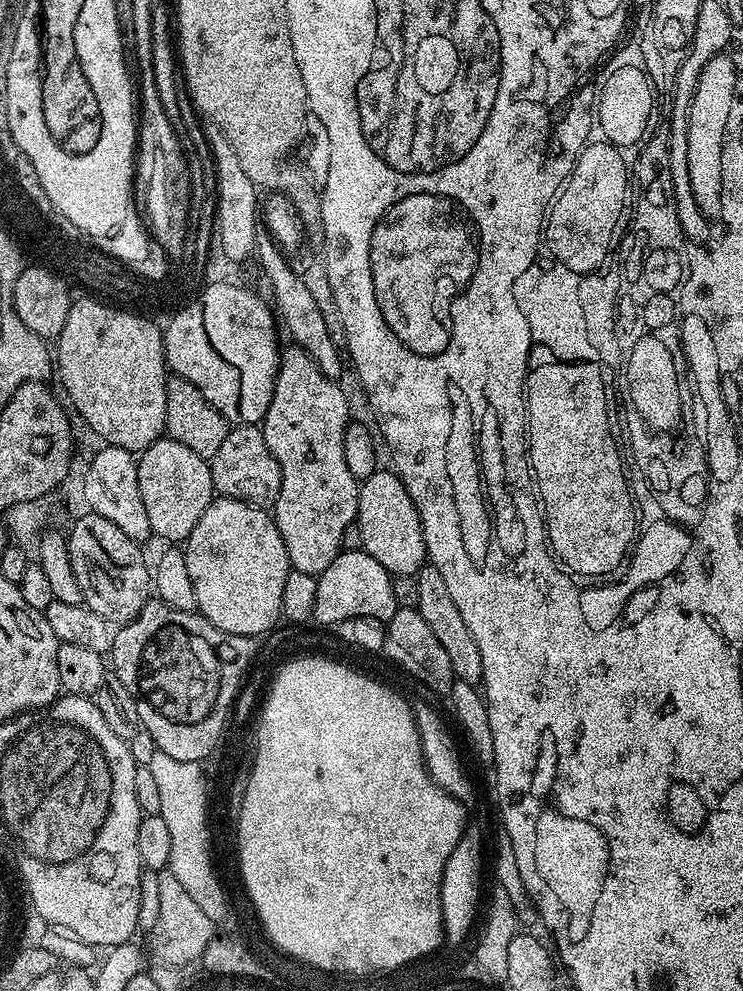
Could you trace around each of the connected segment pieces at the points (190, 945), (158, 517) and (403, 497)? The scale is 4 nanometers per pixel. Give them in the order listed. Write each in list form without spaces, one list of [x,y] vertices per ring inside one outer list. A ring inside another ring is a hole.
[[[170,870],[159,873],[160,881],[158,882],[159,891],[159,913],[158,920],[147,933],[148,944],[147,951],[154,956],[154,960],[161,964],[167,964],[172,967],[188,968],[194,961],[201,961],[203,952],[208,945],[210,934],[210,925],[205,920],[204,912],[194,903],[194,898],[186,894],[182,882],[174,878]]]
[[[161,438],[139,453],[136,469],[138,494],[142,494],[142,506],[146,506],[152,536],[168,540],[164,542],[187,540],[194,526],[198,526],[198,518],[206,514],[206,506],[210,506],[214,498],[211,463],[194,454],[194,450],[182,446],[182,442]]]
[[[377,470],[360,485],[355,521],[362,530],[362,550],[392,576],[415,576],[428,560],[418,510],[395,471]]]

